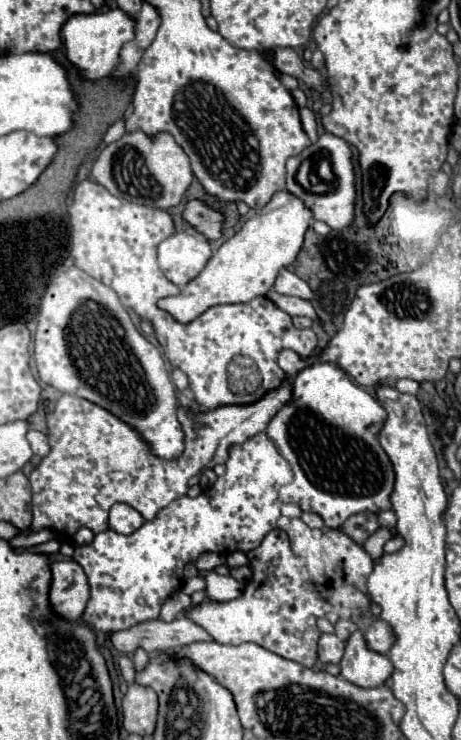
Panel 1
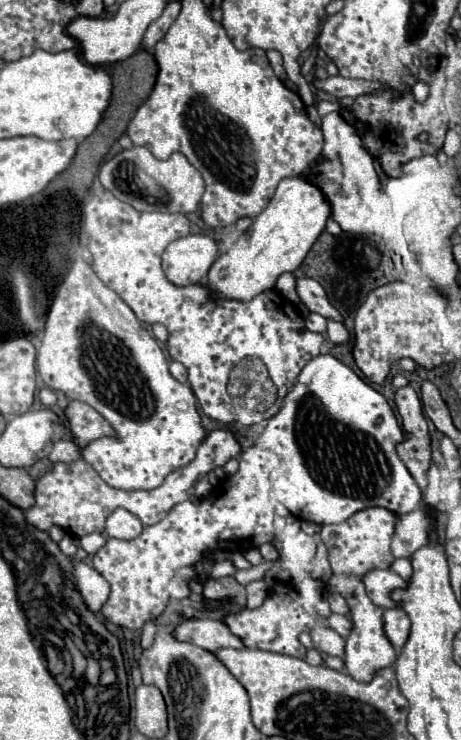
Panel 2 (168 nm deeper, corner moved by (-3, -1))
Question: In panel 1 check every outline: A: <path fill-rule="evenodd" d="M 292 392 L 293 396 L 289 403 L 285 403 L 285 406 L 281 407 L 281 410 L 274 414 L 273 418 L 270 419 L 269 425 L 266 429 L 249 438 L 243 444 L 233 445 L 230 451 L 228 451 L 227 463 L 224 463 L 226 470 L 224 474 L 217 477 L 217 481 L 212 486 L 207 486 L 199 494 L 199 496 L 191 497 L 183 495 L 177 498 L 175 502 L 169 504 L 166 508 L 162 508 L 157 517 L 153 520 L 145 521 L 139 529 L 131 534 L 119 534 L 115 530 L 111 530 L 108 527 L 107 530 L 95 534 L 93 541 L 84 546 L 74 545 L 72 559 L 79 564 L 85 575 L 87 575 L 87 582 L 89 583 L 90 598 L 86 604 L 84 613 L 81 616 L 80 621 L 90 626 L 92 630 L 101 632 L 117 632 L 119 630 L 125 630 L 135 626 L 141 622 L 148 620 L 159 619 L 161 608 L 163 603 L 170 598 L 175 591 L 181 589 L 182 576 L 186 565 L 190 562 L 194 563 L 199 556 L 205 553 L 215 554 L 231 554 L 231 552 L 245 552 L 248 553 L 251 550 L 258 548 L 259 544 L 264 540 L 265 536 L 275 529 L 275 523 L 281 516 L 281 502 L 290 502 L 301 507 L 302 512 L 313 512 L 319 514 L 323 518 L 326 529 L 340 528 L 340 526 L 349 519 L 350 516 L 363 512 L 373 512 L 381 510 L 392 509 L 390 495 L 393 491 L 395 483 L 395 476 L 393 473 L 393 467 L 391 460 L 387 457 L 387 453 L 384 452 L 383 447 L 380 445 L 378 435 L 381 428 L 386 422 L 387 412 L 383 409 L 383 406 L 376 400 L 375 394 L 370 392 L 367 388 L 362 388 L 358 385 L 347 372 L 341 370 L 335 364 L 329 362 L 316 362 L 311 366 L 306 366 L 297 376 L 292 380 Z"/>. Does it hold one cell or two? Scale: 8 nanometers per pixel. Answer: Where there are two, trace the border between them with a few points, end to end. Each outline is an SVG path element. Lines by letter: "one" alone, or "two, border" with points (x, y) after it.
A: two, border (264, 431), (292, 471), (292, 479), (278, 490), (278, 498), (281, 501)

